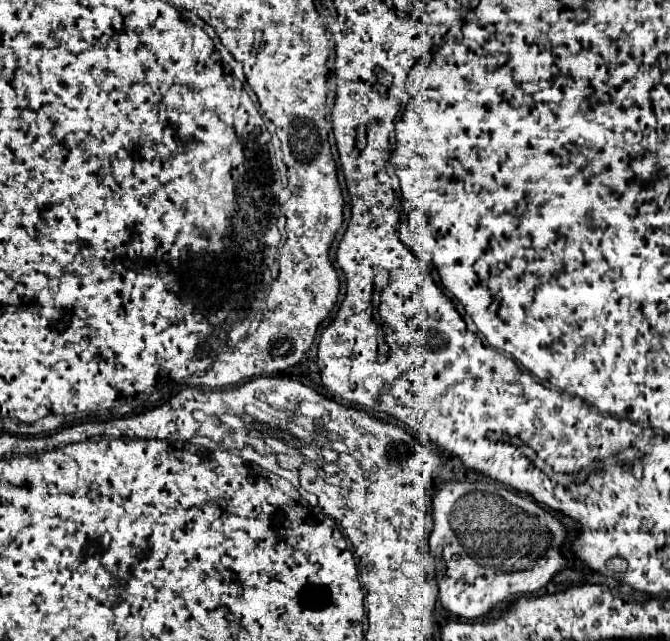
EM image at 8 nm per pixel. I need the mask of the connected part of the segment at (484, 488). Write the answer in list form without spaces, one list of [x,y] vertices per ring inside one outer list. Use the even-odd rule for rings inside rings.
[[[449,481],[439,485],[433,495],[433,531],[431,555],[437,559],[437,583],[441,605],[457,617],[481,619],[493,611],[503,611],[519,595],[529,595],[545,589],[555,573],[567,569],[567,559],[561,553],[567,539],[563,523],[531,497],[521,497],[505,485],[489,485],[483,481]]]

